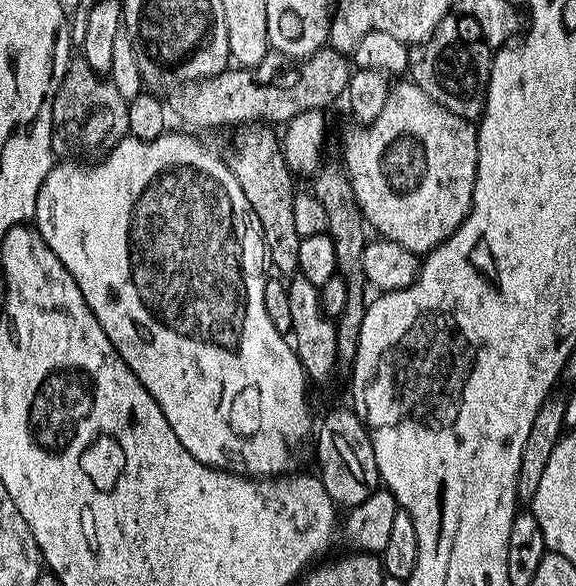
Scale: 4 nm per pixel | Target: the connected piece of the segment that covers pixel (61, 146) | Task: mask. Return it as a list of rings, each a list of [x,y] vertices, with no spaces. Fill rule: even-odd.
[[[76,58],[66,70],[62,82],[53,93],[50,107],[48,110],[48,117],[52,122],[52,130],[50,132],[49,151],[58,158],[67,157],[72,150],[78,148],[94,148],[100,145],[110,134],[111,130],[114,137],[120,138],[129,133],[128,131],[128,103],[129,101],[122,97],[120,92],[116,90],[113,83],[96,73],[88,66],[86,60]]]

